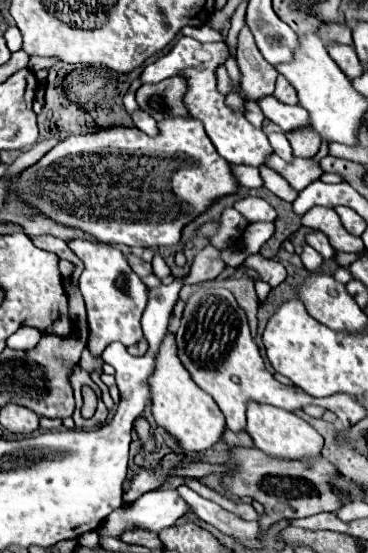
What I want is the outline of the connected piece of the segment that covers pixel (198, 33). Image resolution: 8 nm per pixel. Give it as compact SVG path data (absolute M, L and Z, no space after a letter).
M201 26L201 28L183 28L183 30L181 30L181 34L191 36L191 38L195 38L195 40L199 40L199 42L203 42L203 40L225 42L225 40L227 40L227 38L225 38L225 34L221 34L221 32L217 32L217 30L209 28L209 26Z

